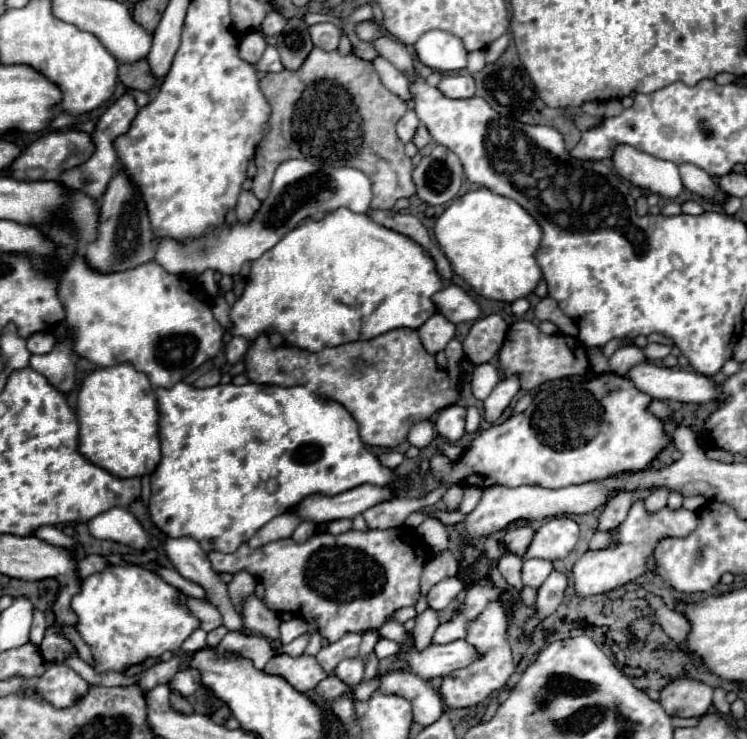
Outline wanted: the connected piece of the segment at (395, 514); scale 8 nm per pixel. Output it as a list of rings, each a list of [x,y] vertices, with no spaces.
[[[438,485],[436,489],[428,491],[424,497],[420,499],[402,499],[402,497],[392,497],[388,501],[380,501],[374,507],[366,509],[362,515],[368,523],[370,529],[392,529],[392,527],[402,527],[404,519],[414,513],[420,511],[424,507],[432,507],[436,501],[442,499],[442,495],[446,493],[450,485]]]

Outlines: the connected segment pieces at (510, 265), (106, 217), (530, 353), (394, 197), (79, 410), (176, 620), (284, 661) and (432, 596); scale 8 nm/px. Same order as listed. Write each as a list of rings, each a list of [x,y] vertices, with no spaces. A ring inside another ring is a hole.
[[[488,189],[468,191],[454,199],[438,217],[434,235],[452,263],[454,273],[486,299],[512,303],[520,297],[528,297],[542,279],[542,271],[534,259],[542,229],[528,211],[508,197],[496,195]]]
[[[122,163],[116,165],[116,173],[108,183],[106,193],[100,199],[100,223],[98,223],[98,239],[86,245],[86,259],[98,271],[126,271],[136,265],[142,265],[152,259],[152,227],[148,209],[142,197],[142,191],[132,183],[126,167]]]
[[[518,321],[510,327],[506,341],[498,353],[500,359],[500,369],[504,377],[518,375],[520,377],[520,387],[524,391],[532,391],[538,385],[552,381],[552,379],[562,379],[562,377],[574,377],[580,375],[584,377],[590,369],[590,361],[586,355],[584,343],[580,339],[570,337],[570,335],[544,335],[538,331],[538,327],[530,321]]]
[[[314,47],[298,71],[292,73],[284,69],[280,73],[268,73],[260,81],[260,89],[272,109],[268,133],[264,133],[256,153],[256,175],[252,179],[252,191],[260,201],[268,197],[274,171],[284,159],[308,159],[316,165],[354,167],[364,171],[372,181],[372,209],[392,209],[398,199],[416,193],[416,185],[412,183],[412,161],[404,153],[404,143],[396,135],[396,123],[406,113],[406,103],[380,83],[370,61],[364,61],[354,53],[340,55],[338,51],[328,53]]]
[[[116,363],[112,367],[98,367],[84,375],[78,389],[76,415],[80,423],[78,451],[98,467],[106,469],[116,477],[142,477],[152,473],[160,461],[160,439],[158,439],[158,409],[156,393],[144,373],[136,371],[132,363]]]
[[[108,565],[106,569],[86,577],[80,583],[80,591],[72,597],[70,609],[78,617],[76,631],[92,649],[96,673],[124,673],[128,667],[140,665],[150,657],[160,657],[166,651],[178,653],[184,639],[188,639],[192,631],[200,629],[200,619],[196,619],[188,611],[186,595],[180,589],[166,583],[158,573],[144,569],[140,565]]]
[[[280,655],[280,657],[272,657],[266,667],[266,673],[270,675],[280,675],[284,677],[294,689],[306,691],[316,687],[326,673],[318,667],[314,657],[288,657],[288,655]]]
[[[448,577],[436,583],[428,593],[428,605],[432,609],[446,609],[466,589],[460,577]]]

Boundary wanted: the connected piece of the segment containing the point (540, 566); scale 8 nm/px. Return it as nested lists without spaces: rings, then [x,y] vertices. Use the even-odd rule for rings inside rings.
[[[528,559],[524,563],[524,567],[522,567],[522,581],[524,581],[524,585],[530,585],[530,587],[538,589],[552,571],[554,571],[552,561],[546,561],[546,559]]]

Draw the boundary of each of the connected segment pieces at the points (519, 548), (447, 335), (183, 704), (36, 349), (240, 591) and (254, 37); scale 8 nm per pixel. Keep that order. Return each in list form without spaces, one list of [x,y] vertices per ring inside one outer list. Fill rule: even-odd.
[[[516,527],[516,529],[508,529],[506,537],[504,537],[504,543],[506,547],[516,553],[516,555],[524,555],[530,541],[532,541],[532,535],[534,535],[534,529],[532,527]]]
[[[436,313],[418,329],[418,335],[420,335],[424,349],[430,355],[436,355],[436,353],[444,351],[448,341],[454,337],[454,329],[456,329],[454,323],[450,323],[444,315]]]
[[[172,691],[170,693],[170,703],[172,703],[172,707],[176,709],[176,711],[182,711],[182,713],[192,713],[192,705],[180,695],[180,693],[176,693],[176,691]]]
[[[40,331],[40,333],[36,333],[36,335],[30,335],[26,341],[28,341],[28,351],[34,353],[34,355],[46,355],[46,353],[50,353],[50,351],[54,349],[54,345],[56,345],[54,335],[48,333],[48,331]]]
[[[246,571],[236,573],[234,579],[228,583],[228,597],[232,599],[232,605],[236,607],[238,613],[242,613],[242,607],[246,599],[254,595],[254,589],[256,589],[256,579]]]
[[[250,31],[250,33],[244,35],[244,39],[240,43],[240,57],[244,61],[248,61],[250,65],[256,65],[260,55],[264,53],[264,49],[266,49],[266,41],[264,41],[262,33]]]

